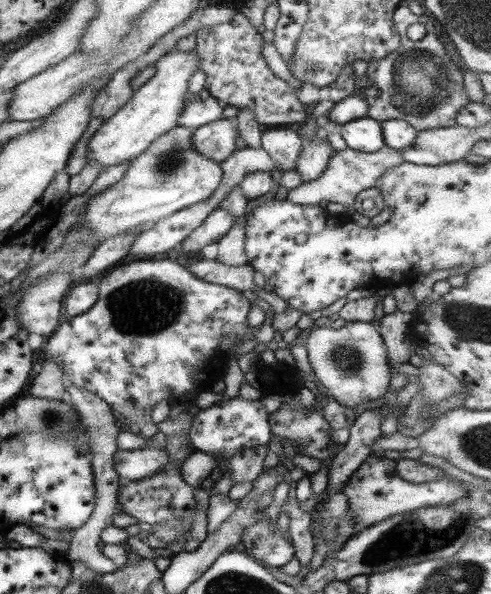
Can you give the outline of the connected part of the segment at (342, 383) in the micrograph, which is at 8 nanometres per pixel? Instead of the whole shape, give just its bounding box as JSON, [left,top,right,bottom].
[305,321,392,412]

